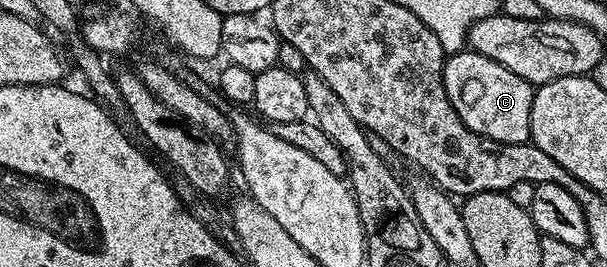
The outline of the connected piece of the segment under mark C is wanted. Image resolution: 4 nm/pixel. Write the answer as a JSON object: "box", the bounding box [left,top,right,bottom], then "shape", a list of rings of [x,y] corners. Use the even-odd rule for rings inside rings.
{"box":[443,49,535,143],"shape":[[[470,49],[456,51],[444,58],[443,84],[453,109],[457,109],[457,117],[461,117],[473,133],[498,143],[530,140],[535,87],[517,77],[517,73],[509,73],[505,65],[497,65],[497,61],[489,61],[489,57],[481,57],[481,53]]]}

